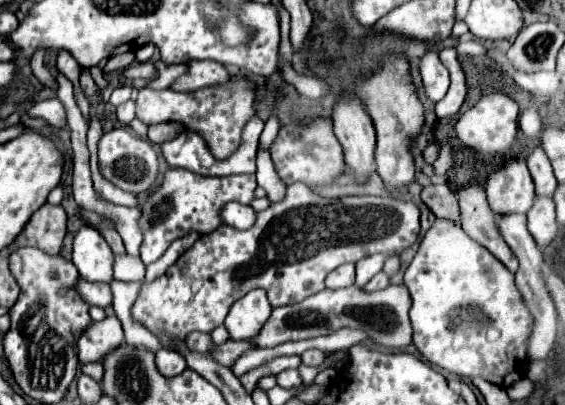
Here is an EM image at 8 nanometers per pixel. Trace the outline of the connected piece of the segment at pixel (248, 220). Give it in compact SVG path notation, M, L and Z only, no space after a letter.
M229 202L223 212L221 212L225 224L237 228L237 230L247 230L253 226L257 212L251 206L243 206L239 202Z

